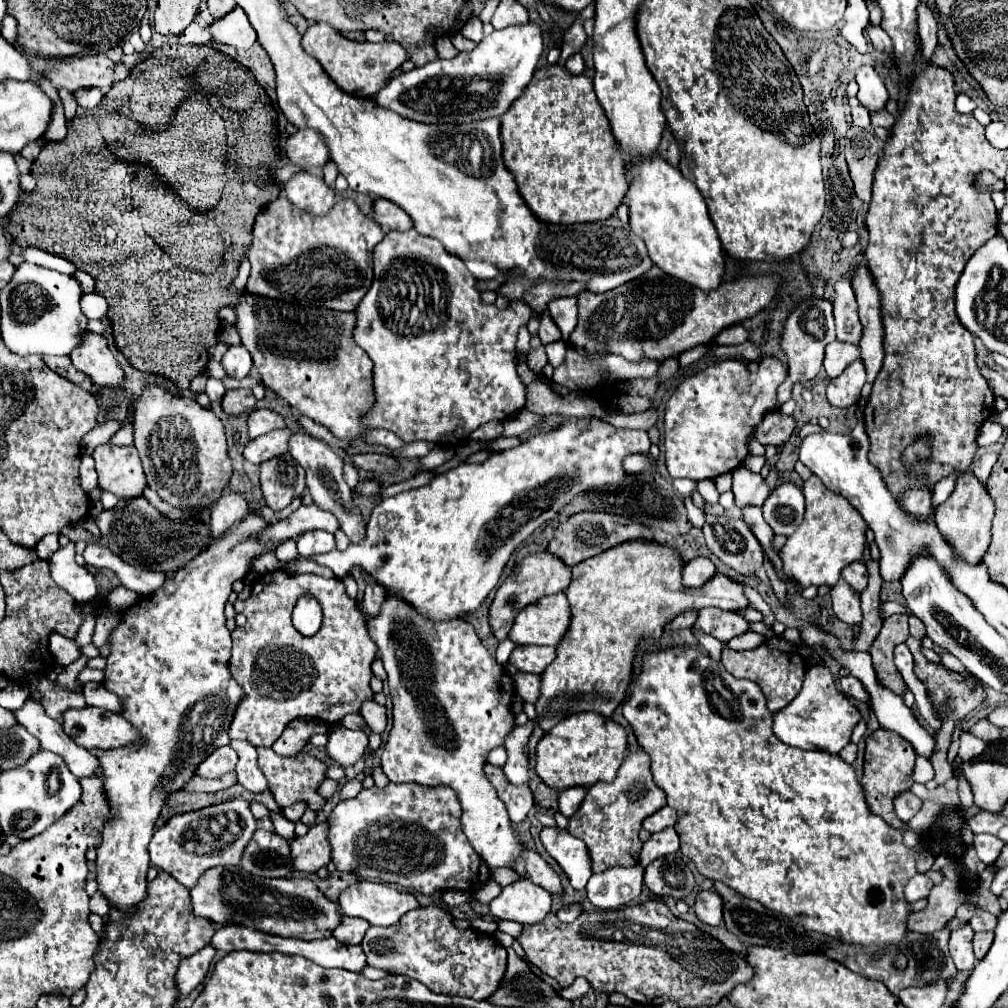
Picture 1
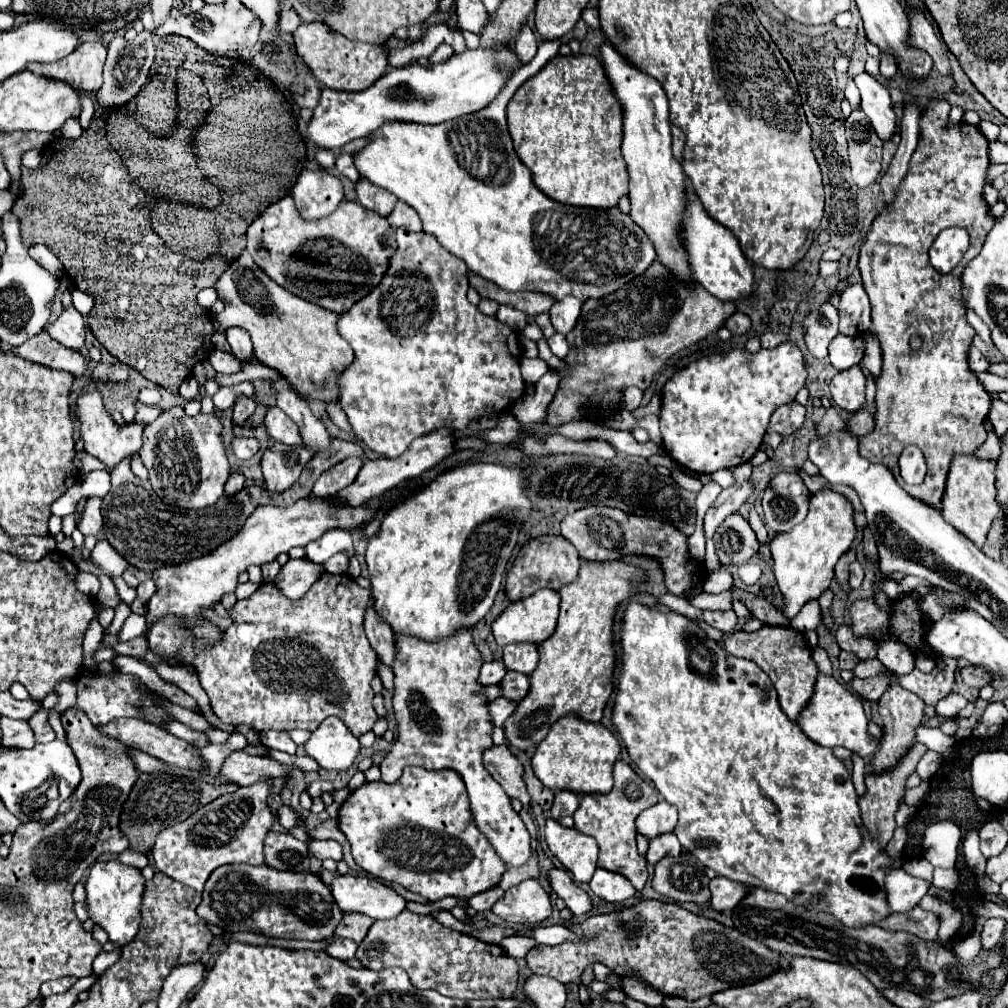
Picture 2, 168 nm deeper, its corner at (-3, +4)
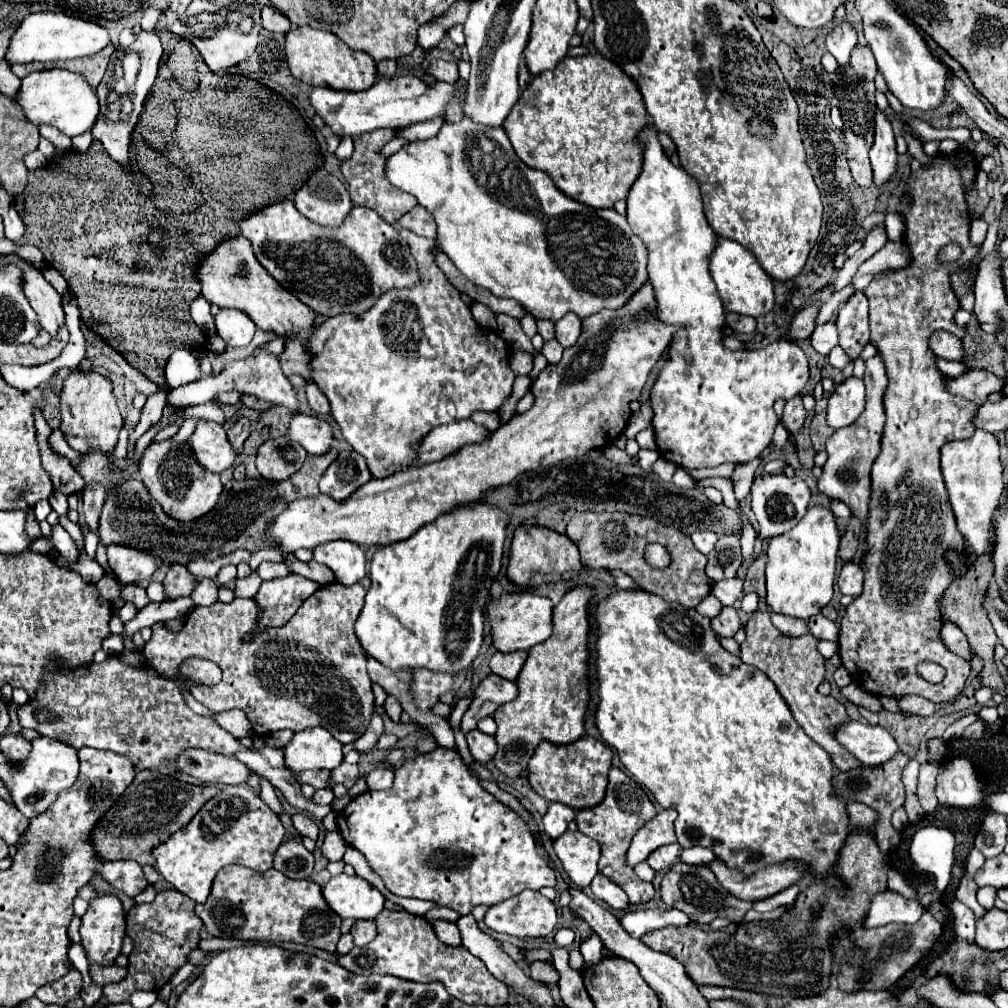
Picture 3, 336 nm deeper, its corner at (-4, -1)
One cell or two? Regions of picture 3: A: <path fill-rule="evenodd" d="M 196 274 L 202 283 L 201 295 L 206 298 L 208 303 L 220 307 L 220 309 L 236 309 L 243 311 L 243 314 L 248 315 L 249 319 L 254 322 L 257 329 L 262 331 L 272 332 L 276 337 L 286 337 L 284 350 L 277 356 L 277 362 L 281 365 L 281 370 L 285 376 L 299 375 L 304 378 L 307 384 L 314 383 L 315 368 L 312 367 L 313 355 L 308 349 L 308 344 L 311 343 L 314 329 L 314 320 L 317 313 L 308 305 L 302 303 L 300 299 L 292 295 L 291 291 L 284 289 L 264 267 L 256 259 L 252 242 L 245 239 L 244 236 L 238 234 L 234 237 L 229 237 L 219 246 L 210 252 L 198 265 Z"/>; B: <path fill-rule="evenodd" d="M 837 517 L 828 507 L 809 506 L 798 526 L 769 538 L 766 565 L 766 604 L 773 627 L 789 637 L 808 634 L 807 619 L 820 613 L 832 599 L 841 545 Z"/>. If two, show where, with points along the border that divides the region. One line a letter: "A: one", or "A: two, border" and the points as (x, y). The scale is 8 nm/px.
A: one
B: two, border (769, 610), (788, 615), (806, 620)

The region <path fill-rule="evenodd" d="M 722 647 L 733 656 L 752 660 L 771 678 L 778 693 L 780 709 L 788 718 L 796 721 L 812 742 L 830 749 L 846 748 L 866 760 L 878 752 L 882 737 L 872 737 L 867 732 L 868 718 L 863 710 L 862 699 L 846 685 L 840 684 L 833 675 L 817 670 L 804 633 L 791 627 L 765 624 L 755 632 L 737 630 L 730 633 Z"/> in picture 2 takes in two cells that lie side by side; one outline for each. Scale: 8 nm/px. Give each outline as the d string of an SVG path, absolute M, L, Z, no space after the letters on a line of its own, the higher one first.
M765 624L755 632L747 633L737 630L730 633L722 643L722 647L733 656L755 662L756 666L759 666L760 670L763 670L773 681L783 713L791 720L799 719L801 712L804 707L808 706L814 694L816 678L820 674L817 664L811 658L812 649L805 640L804 633L791 627Z
M820 673L816 678L814 694L796 723L802 732L819 746L830 749L846 748L867 760L878 752L882 737L872 737L870 732L867 732L868 718L863 709L862 699L854 691L840 684L833 675Z

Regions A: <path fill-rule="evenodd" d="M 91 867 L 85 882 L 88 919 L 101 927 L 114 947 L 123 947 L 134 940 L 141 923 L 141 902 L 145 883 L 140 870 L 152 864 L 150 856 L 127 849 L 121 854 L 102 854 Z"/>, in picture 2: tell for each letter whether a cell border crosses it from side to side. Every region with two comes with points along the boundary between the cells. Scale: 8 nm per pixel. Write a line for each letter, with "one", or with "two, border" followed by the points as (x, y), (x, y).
A: two, border (98, 862), (101, 860), (117, 860), (133, 865), (139, 870)

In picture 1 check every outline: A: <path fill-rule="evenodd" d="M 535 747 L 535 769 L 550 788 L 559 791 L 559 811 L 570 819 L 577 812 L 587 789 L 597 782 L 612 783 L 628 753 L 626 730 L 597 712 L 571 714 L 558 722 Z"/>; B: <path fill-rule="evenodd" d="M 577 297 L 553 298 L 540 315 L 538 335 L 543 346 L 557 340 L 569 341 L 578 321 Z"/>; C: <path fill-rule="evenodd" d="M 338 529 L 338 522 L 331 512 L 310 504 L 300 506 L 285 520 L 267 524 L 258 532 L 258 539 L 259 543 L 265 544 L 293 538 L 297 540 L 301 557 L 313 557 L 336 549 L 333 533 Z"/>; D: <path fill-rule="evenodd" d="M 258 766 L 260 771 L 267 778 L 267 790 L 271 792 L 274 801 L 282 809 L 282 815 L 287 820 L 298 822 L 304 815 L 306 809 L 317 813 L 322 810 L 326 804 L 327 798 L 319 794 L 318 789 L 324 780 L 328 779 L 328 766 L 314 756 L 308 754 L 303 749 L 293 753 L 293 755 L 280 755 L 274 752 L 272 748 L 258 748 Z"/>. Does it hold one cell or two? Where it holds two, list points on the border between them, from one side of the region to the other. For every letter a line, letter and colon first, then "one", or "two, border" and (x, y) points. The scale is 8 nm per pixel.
A: two, border (586, 789), (576, 785), (559, 791)
B: two, border (547, 310), (559, 329), (561, 339)
C: two, border (332, 533), (324, 529), (310, 529), (304, 531), (296, 539)
D: two, border (307, 808), (302, 802), (296, 802), (282, 809)

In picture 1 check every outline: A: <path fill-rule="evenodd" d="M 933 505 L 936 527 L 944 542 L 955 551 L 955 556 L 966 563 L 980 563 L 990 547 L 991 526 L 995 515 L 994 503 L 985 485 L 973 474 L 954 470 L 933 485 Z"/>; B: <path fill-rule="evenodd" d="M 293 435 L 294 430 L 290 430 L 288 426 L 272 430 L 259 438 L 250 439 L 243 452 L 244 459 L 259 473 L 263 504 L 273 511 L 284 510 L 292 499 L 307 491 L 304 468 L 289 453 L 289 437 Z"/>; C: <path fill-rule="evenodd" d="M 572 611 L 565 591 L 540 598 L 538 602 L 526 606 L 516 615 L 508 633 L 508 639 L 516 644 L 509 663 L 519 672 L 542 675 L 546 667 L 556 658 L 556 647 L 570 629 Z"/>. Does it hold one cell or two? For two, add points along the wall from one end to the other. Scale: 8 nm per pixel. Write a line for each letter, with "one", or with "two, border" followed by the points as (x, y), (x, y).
A: two, border (962, 472), (949, 495), (935, 507)
B: two, border (288, 452), (285, 451), (264, 460), (257, 468)
C: two, border (516, 645), (542, 644), (555, 647)

